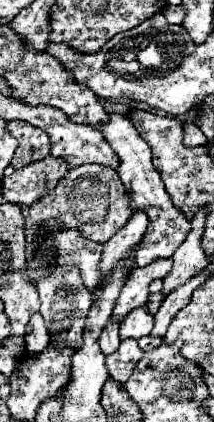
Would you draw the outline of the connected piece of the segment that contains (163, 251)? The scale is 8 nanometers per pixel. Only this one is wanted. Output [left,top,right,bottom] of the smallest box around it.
[99,113,191,267]

